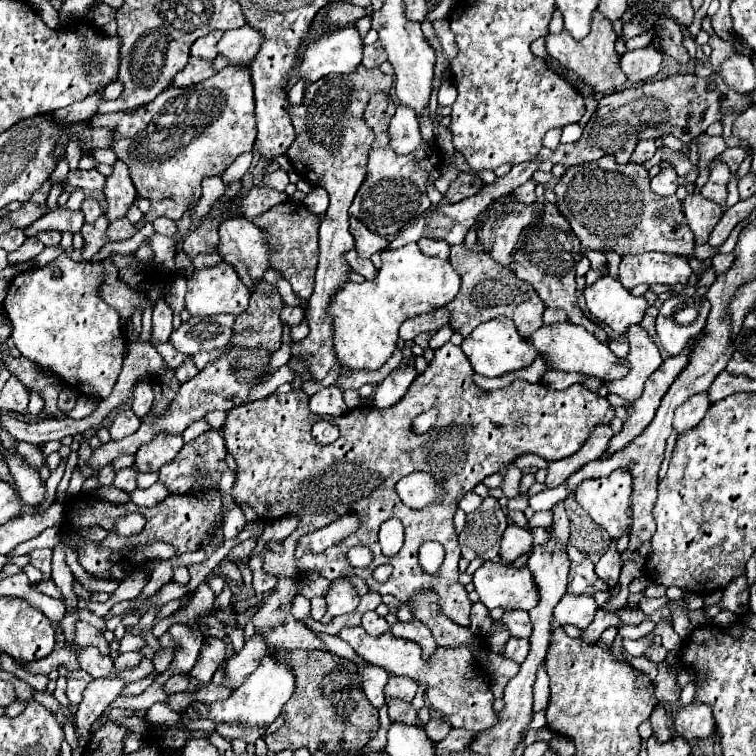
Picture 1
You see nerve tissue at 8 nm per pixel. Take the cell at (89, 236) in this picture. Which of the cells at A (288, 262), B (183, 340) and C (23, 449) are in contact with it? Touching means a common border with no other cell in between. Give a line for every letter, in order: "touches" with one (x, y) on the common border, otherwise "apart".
A: apart
B: apart
C: apart

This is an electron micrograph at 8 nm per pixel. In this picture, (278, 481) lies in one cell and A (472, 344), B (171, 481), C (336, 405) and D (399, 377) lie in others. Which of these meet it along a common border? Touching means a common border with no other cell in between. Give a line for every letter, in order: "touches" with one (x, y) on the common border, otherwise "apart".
A: touches (468, 359)
B: touches (223, 440)
C: touches (322, 414)
D: touches (401, 399)

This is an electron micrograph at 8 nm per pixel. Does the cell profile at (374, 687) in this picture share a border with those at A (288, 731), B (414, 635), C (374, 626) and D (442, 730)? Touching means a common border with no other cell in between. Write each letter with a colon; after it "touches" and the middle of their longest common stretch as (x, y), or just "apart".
A: touches (362, 690)
B: apart
C: apart
D: apart

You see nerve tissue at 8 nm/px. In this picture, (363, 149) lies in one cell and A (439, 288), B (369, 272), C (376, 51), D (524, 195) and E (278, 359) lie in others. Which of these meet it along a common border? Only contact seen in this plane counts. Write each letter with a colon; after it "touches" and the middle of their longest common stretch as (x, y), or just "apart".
A: touches (333, 329)
B: touches (346, 260)
C: touches (369, 67)
D: apart
E: touches (291, 349)

